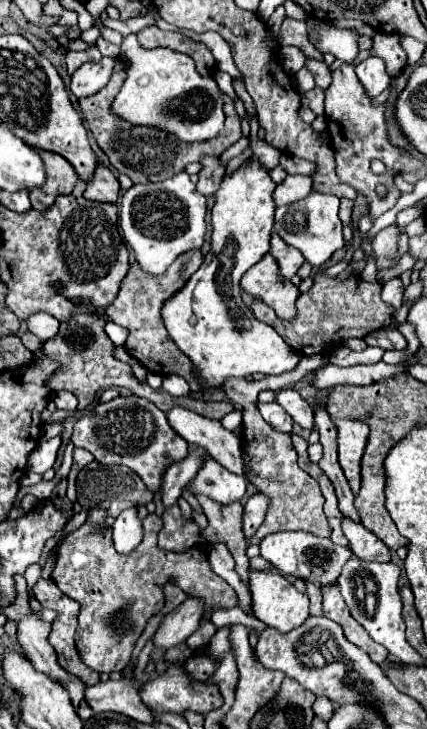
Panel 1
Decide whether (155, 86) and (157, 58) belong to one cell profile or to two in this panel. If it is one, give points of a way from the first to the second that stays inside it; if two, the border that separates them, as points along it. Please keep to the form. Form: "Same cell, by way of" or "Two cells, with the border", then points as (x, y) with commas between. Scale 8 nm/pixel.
Same cell, by way of (156, 80)

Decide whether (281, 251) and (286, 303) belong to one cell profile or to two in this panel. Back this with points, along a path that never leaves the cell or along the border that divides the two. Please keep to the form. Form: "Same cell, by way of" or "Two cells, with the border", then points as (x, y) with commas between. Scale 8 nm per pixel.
Two cells, with the border (269, 253), (276, 260), (276, 263), (278, 264), (278, 267), (280, 268), (282, 275), (286, 279), (291, 280)

